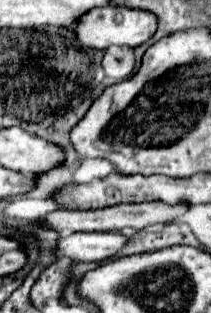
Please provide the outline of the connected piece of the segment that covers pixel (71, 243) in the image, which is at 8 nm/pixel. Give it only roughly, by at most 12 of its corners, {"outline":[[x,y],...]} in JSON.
{"outline":[[76,232],[60,236],[56,258],[102,262],[128,236],[122,232]]}

